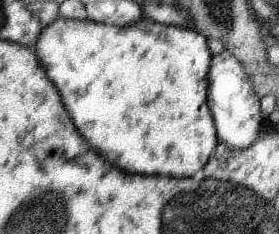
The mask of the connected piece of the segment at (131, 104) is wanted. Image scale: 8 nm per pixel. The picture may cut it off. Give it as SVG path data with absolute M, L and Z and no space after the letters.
M145 16L128 26L112 26L88 18L66 20L58 17L44 27L32 49L48 78L58 87L79 133L92 142L95 150L100 150L112 166L128 170L128 174L190 178L198 170L202 172L219 143L207 103L213 55L206 40L192 27L158 24Z

